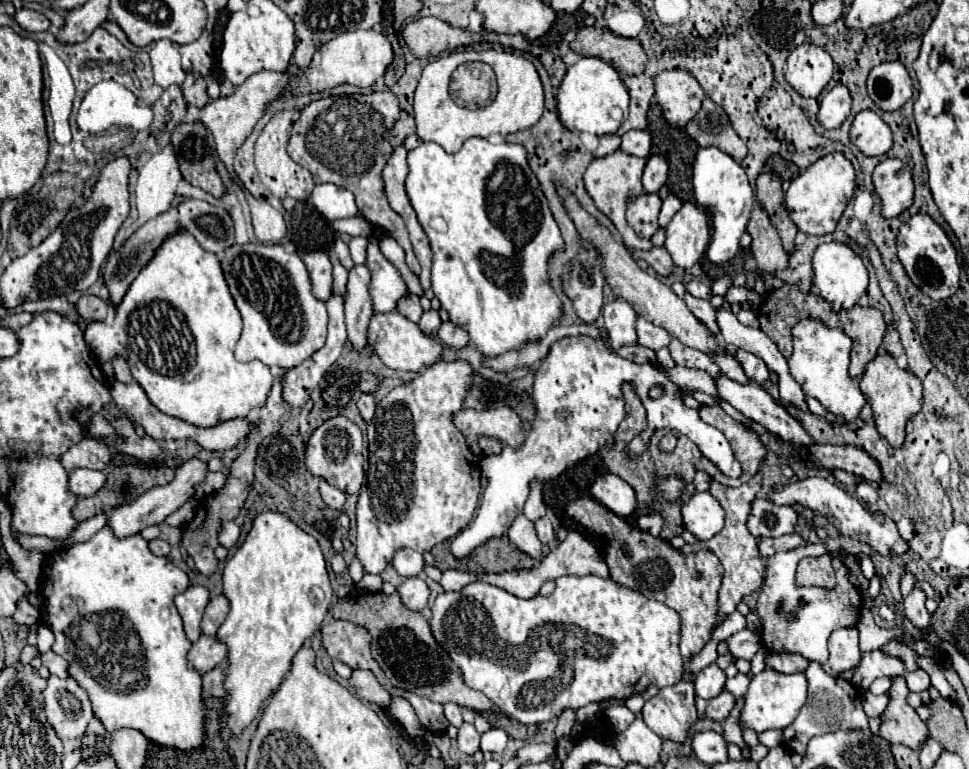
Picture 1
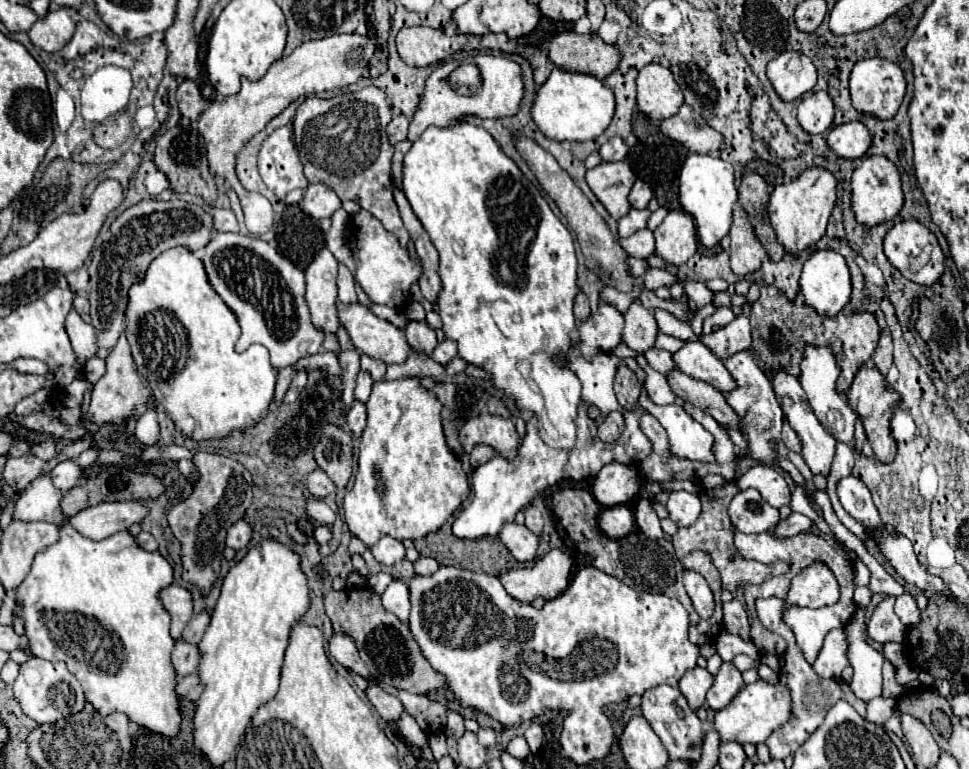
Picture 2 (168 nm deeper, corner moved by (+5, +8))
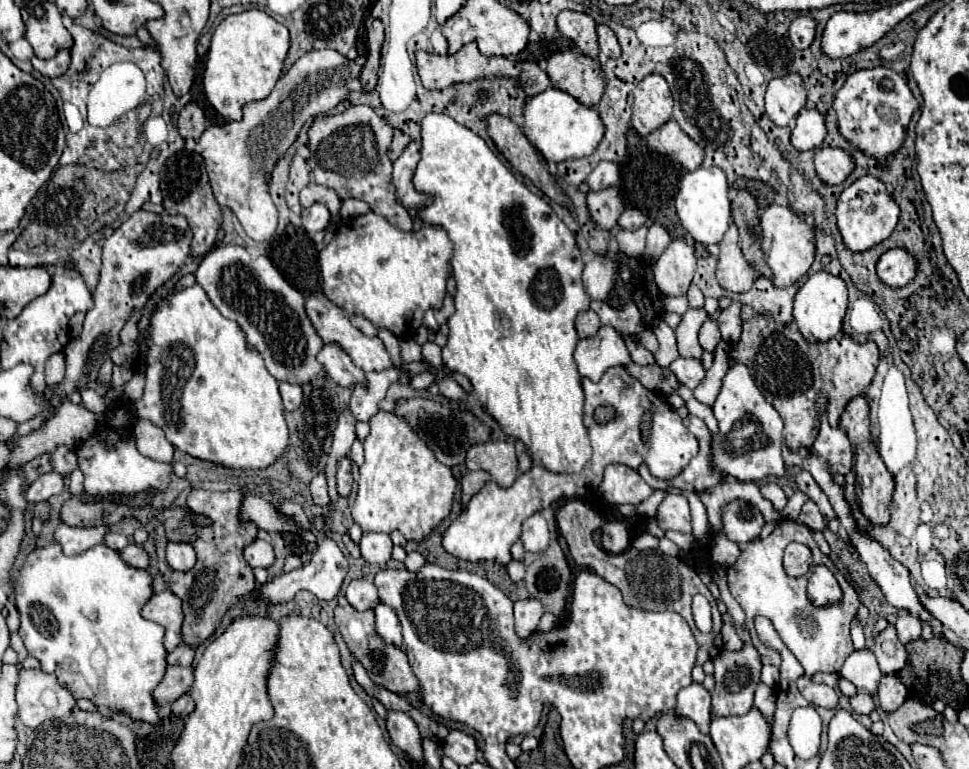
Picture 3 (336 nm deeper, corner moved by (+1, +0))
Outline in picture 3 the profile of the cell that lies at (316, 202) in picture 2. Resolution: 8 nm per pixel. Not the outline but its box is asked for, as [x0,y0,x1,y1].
[302,203,330,231]

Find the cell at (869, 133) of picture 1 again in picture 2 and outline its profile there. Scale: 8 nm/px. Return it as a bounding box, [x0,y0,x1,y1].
[826,121,872,159]

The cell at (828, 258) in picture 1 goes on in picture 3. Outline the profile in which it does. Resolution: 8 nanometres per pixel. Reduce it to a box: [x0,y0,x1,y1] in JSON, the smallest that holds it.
[794,271,848,341]

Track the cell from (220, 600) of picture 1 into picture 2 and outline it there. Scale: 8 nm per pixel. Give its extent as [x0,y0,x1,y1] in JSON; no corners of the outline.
[180,611,210,645]

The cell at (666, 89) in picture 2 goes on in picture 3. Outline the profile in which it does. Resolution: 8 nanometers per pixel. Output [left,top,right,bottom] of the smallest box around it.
[632,75,672,137]

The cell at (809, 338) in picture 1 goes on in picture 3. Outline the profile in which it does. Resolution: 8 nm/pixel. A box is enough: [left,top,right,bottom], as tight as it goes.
[812,411,854,475]

